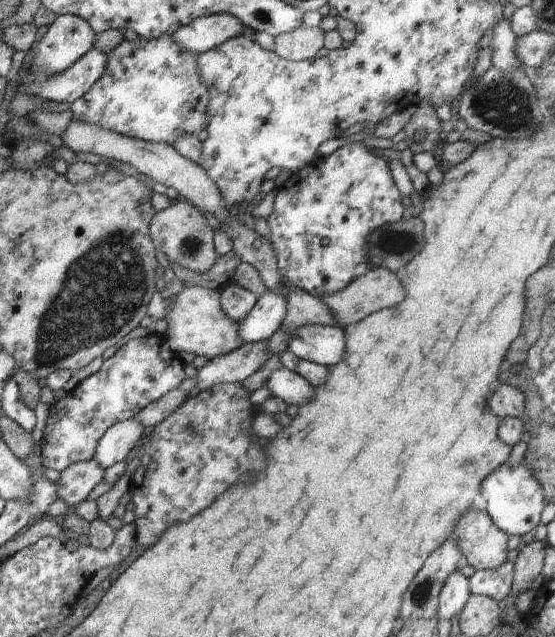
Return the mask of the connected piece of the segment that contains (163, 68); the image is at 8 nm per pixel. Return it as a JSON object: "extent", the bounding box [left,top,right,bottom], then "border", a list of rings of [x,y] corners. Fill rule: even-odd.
{"extent":[71,34,210,145],"border":[[[163,34],[150,40],[139,38],[137,42],[125,39],[106,56],[107,63],[102,76],[87,93],[71,104],[73,120],[104,127],[130,138],[169,145],[182,135],[197,135],[208,125],[210,93],[209,88],[202,82],[201,74],[198,73],[199,55],[179,47],[171,36]]]}

